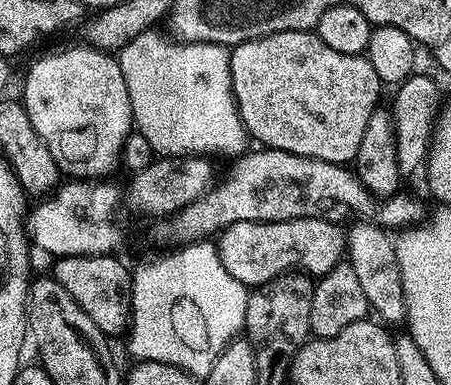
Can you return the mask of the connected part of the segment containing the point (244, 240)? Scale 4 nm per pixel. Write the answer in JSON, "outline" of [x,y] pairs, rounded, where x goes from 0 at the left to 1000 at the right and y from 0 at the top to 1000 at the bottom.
{"outline":[[[639,569],[612,579],[543,574],[514,579],[481,618],[483,670],[501,709],[541,745],[592,740],[645,704],[667,704],[703,725],[736,704],[761,675],[772,616],[756,582],[718,569]]]}

